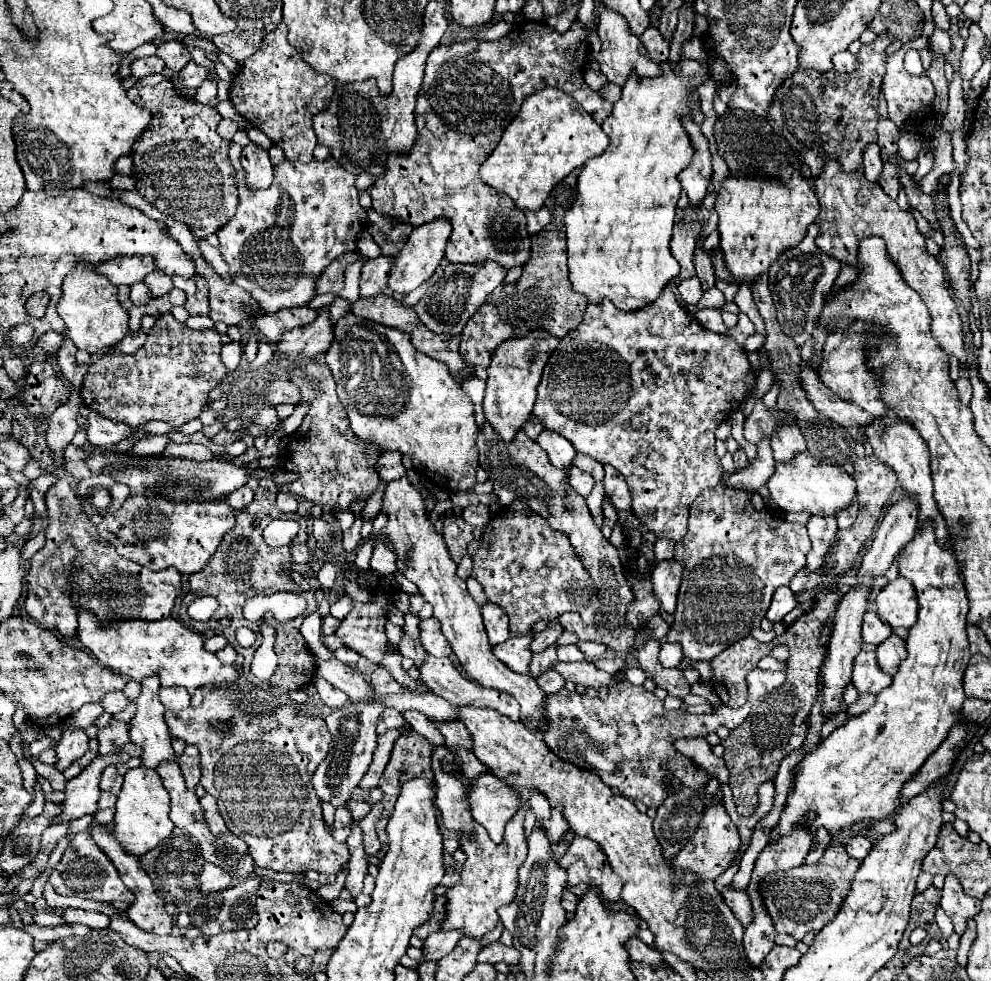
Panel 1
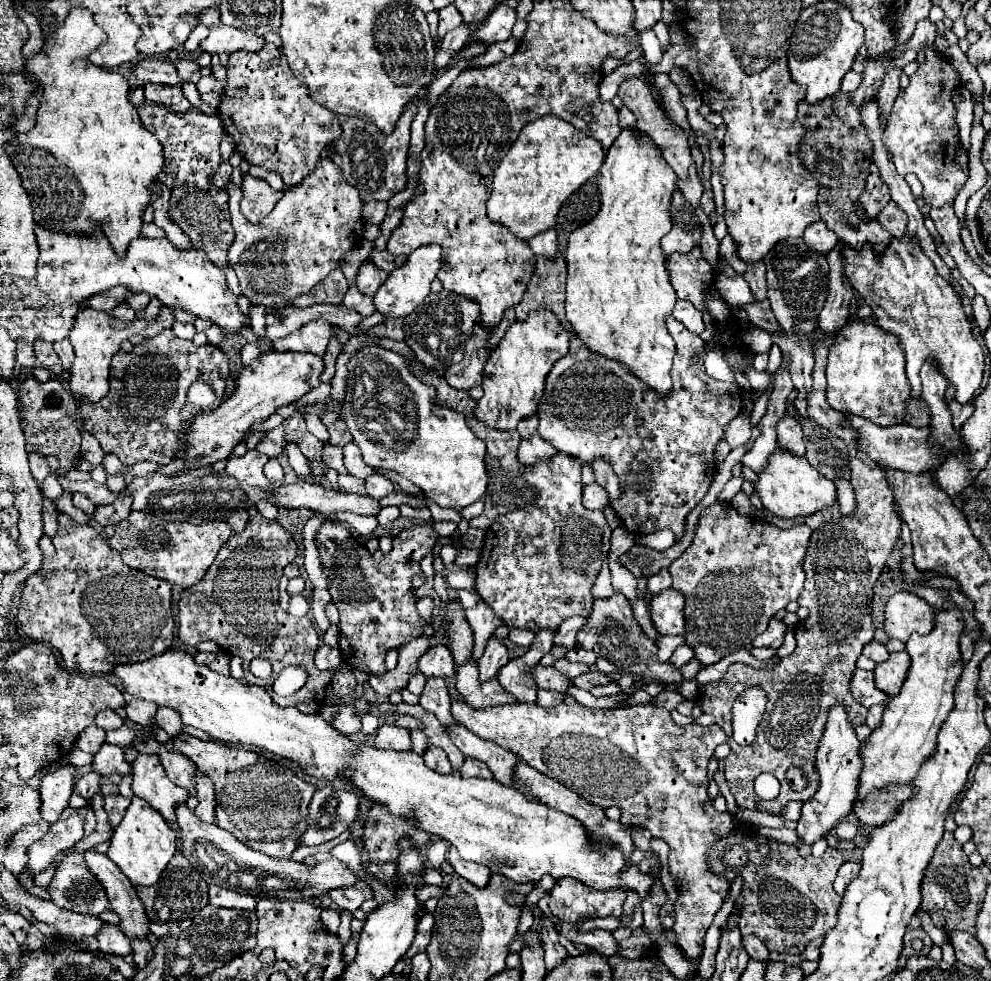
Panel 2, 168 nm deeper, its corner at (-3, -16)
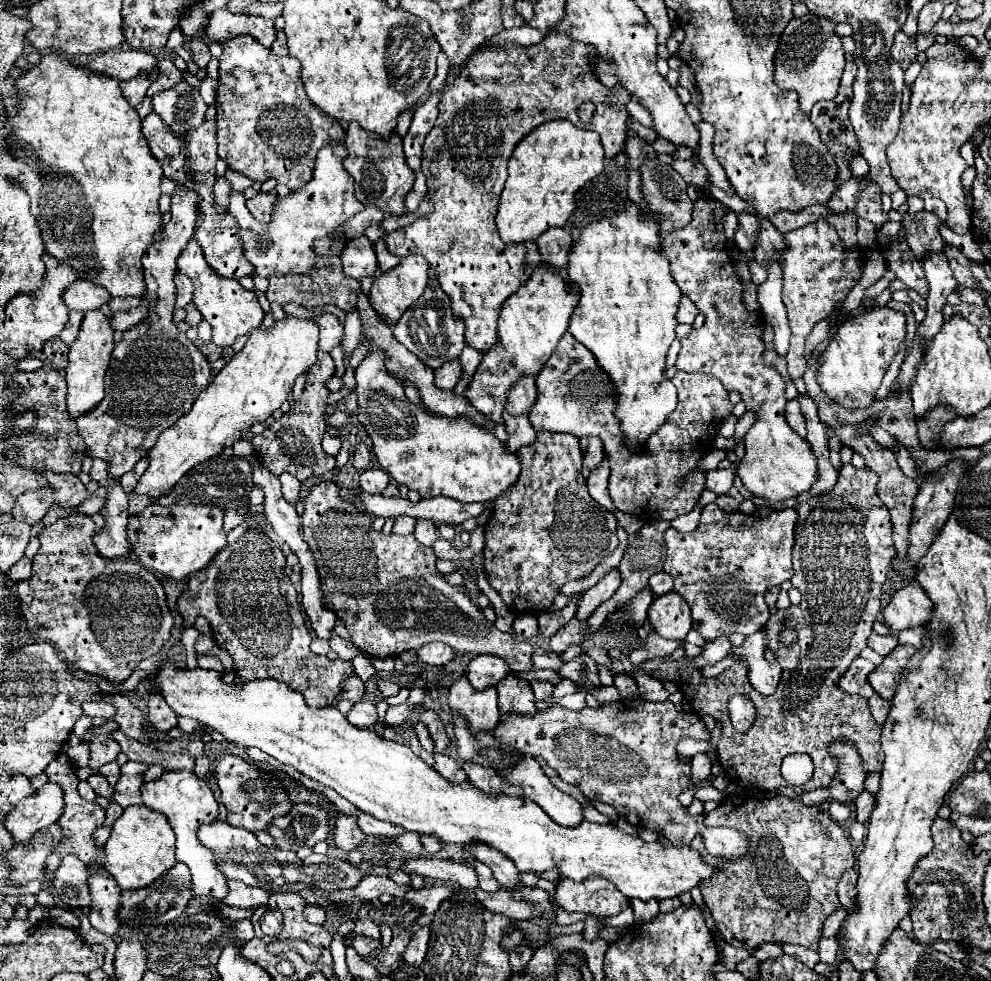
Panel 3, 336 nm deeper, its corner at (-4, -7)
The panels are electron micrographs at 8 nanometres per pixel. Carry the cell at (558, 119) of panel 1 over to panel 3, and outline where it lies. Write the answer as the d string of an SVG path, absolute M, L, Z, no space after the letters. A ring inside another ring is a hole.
M550 121L536 127L526 139L522 139L510 161L508 161L508 179L504 191L500 195L498 213L496 213L496 227L500 237L506 243L520 243L536 239L550 227L562 227L570 213L574 211L574 195L576 191L592 177L600 175L604 169L604 149L598 139L596 131L584 131L574 127L570 121Z

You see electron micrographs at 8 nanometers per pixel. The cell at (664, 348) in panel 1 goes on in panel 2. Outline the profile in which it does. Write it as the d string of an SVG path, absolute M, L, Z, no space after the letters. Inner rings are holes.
M673 316L667 318L667 328L677 342L677 356L673 358L671 372L673 392L667 398L661 398L657 396L657 392L647 390L641 380L629 376L629 372L625 372L625 368L619 368L617 362L589 352L589 348L585 348L581 340L575 340L573 336L569 340L569 352L561 360L557 360L547 374L545 392L537 408L537 432L563 454L569 454L581 462L603 458L613 466L619 478L621 496L617 500L611 500L611 508L617 512L629 532L643 536L661 528L671 528L677 538L681 538L687 514L699 504L699 500L711 486L711 466L715 466L713 452L717 442L723 438L723 426L741 412L741 394L737 384L719 382L707 376L701 364L693 364L691 356L695 356L703 348L703 340L697 334L689 332Z

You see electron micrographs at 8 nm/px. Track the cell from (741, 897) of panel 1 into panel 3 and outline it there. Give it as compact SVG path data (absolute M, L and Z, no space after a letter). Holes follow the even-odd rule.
M764 943L762 947L756 947L754 951L750 951L756 959L760 959L760 961L766 961L766 959L776 959L776 957L780 957L782 955L782 949L780 949L780 945L776 945L776 943Z

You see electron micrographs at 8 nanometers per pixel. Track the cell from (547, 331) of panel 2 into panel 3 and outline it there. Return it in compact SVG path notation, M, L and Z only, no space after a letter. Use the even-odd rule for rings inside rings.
M536 267L532 277L506 299L498 321L500 343L482 357L478 371L474 373L474 379L466 391L466 399L478 411L482 399L482 411L496 423L502 423L502 409L506 403L504 399L516 381L522 377L536 377L546 359L554 353L554 347L558 347L560 337L566 333L578 303L578 293L574 287L560 279L552 269L554 267Z

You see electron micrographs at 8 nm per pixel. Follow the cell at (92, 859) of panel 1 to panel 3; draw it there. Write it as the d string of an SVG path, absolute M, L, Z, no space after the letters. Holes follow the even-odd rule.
M66 855L54 875L54 889L62 903L70 907L90 907L90 889L86 887L86 865L76 855Z

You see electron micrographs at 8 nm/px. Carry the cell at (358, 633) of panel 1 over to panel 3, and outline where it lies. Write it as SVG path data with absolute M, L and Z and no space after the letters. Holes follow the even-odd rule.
M320 479L308 491L302 513L302 535L310 545L324 591L324 603L338 617L342 617L350 641L366 655L374 659L396 657L402 651L418 649L432 641L442 641L454 647L458 653L490 653L502 657L512 671L530 671L534 647L528 641L514 641L514 635L502 633L484 613L472 603L466 587L450 585L436 571L436 555L432 547L416 541L414 535L384 535L372 529L370 515L354 501L340 497L338 485L332 479Z

